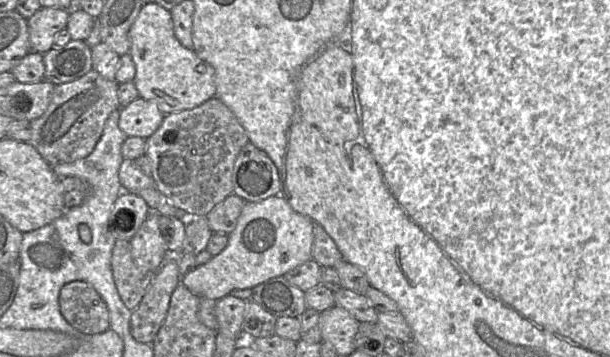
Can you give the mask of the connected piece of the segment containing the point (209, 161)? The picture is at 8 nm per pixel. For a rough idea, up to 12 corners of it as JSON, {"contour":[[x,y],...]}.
{"contour":[[217,97],[164,116],[152,178],[206,216],[233,193],[249,137]]}

